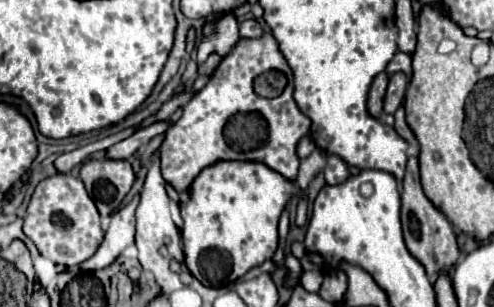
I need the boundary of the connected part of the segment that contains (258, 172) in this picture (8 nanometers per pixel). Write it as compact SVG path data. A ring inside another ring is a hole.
M217 161L203 169L187 191L189 199L179 203L187 269L199 281L229 287L249 269L271 259L277 249L279 217L295 191L295 181L287 181L281 173L255 161Z

